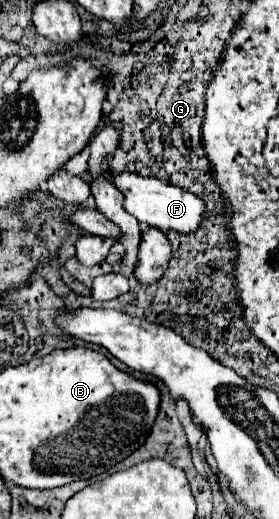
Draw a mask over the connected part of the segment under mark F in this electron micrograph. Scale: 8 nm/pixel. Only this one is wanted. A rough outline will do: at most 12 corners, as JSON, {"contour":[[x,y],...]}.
{"contour":[[113,174],[139,224],[195,234],[207,206],[187,188]]}

